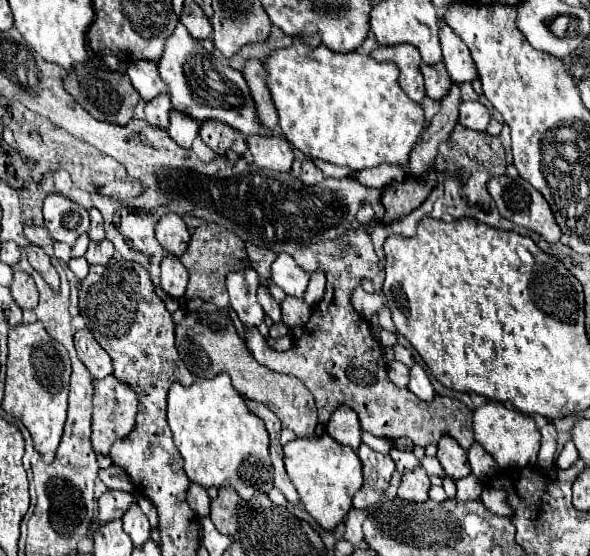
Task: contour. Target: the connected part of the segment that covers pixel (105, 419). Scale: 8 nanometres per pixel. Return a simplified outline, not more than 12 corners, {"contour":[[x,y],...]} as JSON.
{"contour":[[117,376],[95,380],[93,450],[109,454],[139,402]]}

